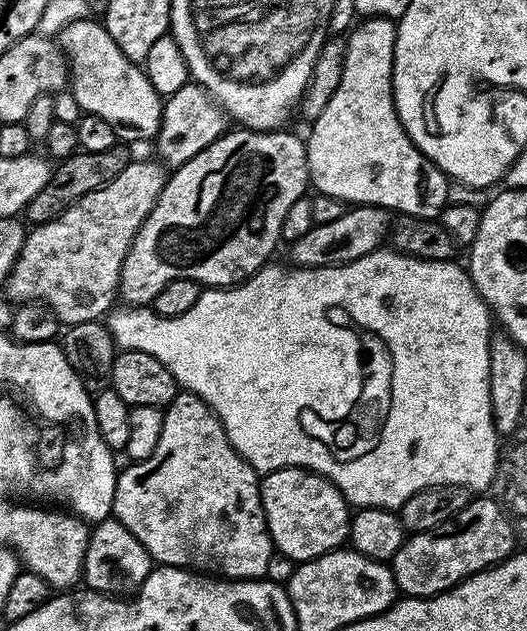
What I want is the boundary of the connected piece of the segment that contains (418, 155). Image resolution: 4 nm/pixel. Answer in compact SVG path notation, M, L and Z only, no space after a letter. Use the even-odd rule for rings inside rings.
M367 17L361 23L363 24L362 26L359 24L357 27L351 28L348 36L345 38L346 58L344 59L344 75L340 75L340 87L336 87L336 95L332 95L332 99L328 99L328 107L324 107L322 114L312 122L311 129L314 130L311 131L310 137L308 136L306 141L311 186L318 193L335 197L349 203L351 206L378 205L382 209L391 210L398 215L406 214L408 216L437 218L448 204L448 198L446 198L448 178L412 143L412 139L406 134L404 127L400 123L398 112L394 106L394 48L396 47L397 24L388 17Z

